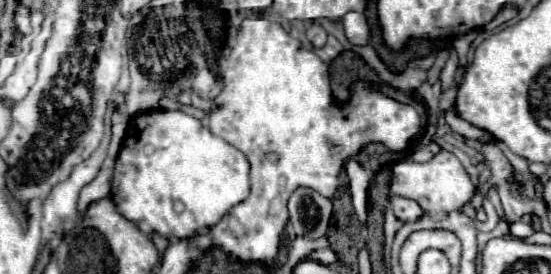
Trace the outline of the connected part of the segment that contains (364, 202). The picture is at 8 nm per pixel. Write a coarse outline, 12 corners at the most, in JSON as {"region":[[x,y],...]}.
{"region":[[348,165],[350,195],[360,223],[368,217],[372,171]]}

